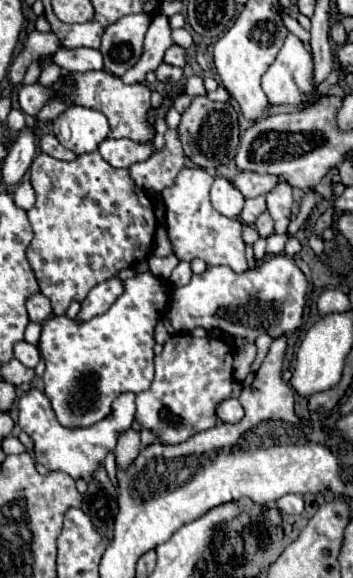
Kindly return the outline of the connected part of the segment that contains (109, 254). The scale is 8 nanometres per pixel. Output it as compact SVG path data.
M99 152L81 154L75 162L61 162L47 154L39 154L29 168L29 180L37 202L27 212L35 232L27 248L27 260L35 272L41 292L51 300L57 316L67 312L71 300L83 302L93 286L113 278L123 268L143 262L151 254L155 234L153 202L147 198L143 188L131 180L127 170L109 166Z

